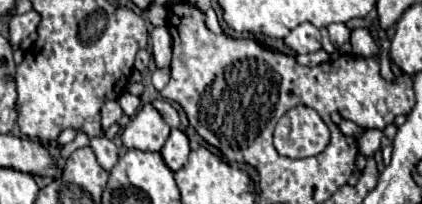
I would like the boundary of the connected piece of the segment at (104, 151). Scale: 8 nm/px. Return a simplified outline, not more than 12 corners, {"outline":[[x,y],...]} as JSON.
{"outline":[[107,136],[91,138],[97,162],[105,170],[117,164],[117,146]]}

